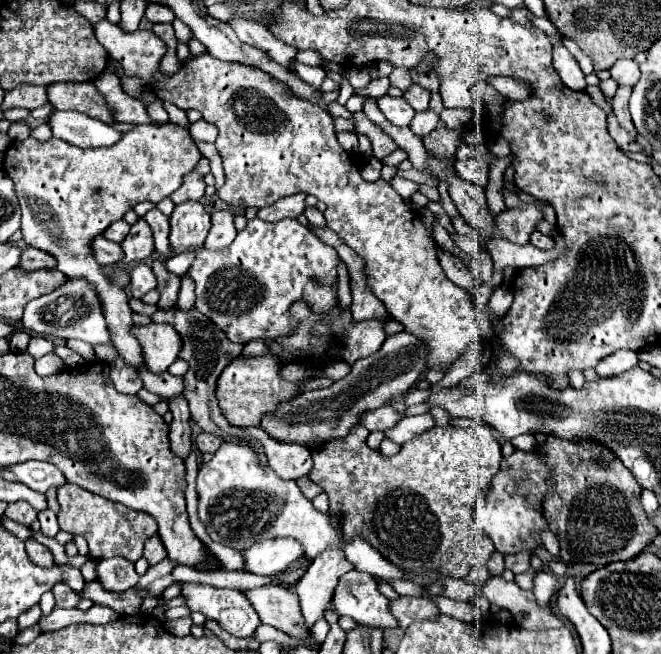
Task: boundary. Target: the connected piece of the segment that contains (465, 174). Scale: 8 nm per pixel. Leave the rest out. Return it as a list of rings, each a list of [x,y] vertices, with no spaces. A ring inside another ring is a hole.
[[[469,158],[465,162],[455,162],[455,176],[475,184],[477,188],[487,186],[487,172],[489,172],[489,166],[479,158]]]

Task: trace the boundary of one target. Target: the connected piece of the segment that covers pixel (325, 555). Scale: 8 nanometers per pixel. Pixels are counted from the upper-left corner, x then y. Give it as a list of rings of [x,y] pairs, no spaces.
[[[339,546],[327,548],[327,552],[321,552],[321,556],[313,560],[311,568],[295,588],[301,600],[301,612],[305,616],[307,626],[313,626],[315,620],[323,616],[325,608],[331,602],[339,576],[349,570],[353,570],[353,564],[345,560],[343,550]]]

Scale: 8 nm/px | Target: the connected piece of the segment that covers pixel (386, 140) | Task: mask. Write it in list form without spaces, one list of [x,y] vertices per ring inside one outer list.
[[[365,112],[353,114],[353,120],[355,120],[357,130],[363,132],[363,134],[371,140],[373,156],[377,159],[382,160],[399,148],[375,122],[371,122],[371,120],[365,116]]]

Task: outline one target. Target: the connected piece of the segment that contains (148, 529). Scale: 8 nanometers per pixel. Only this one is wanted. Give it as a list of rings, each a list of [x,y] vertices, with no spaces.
[[[63,484],[63,488],[57,492],[57,500],[61,506],[57,512],[61,530],[83,536],[89,544],[89,556],[93,560],[121,556],[129,562],[137,562],[143,554],[143,542],[157,534],[157,524],[149,514],[125,508],[123,504],[115,504],[111,500],[103,500],[101,496],[95,496],[77,484]]]

